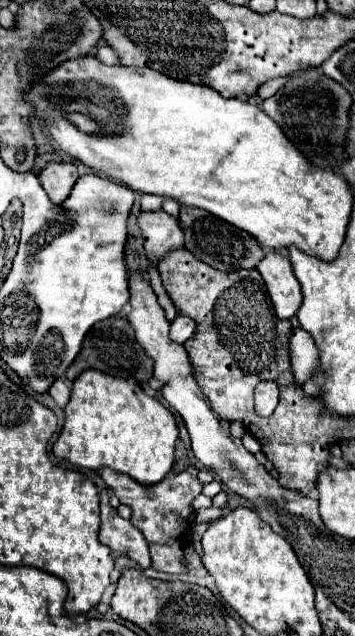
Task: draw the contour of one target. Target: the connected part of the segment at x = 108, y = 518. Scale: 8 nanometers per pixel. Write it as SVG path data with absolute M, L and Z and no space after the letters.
M101 489L101 529L99 529L99 541L107 547L111 547L119 555L127 555L133 561L137 561L143 569L151 567L149 547L143 535L133 535L131 521L123 519L119 513L113 513L113 507L109 505L107 489Z

